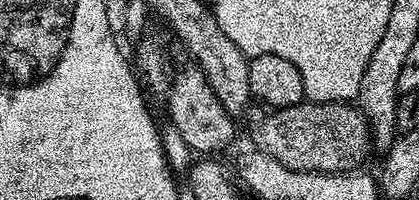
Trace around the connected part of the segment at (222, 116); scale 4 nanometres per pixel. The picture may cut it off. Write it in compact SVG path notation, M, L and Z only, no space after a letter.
M188 65L173 79L169 87L169 119L177 130L177 135L193 151L201 151L202 156L209 157L213 151L221 151L233 143L234 116L229 114L223 105L219 105L219 97L215 97L211 85L207 85L207 77L195 65Z

